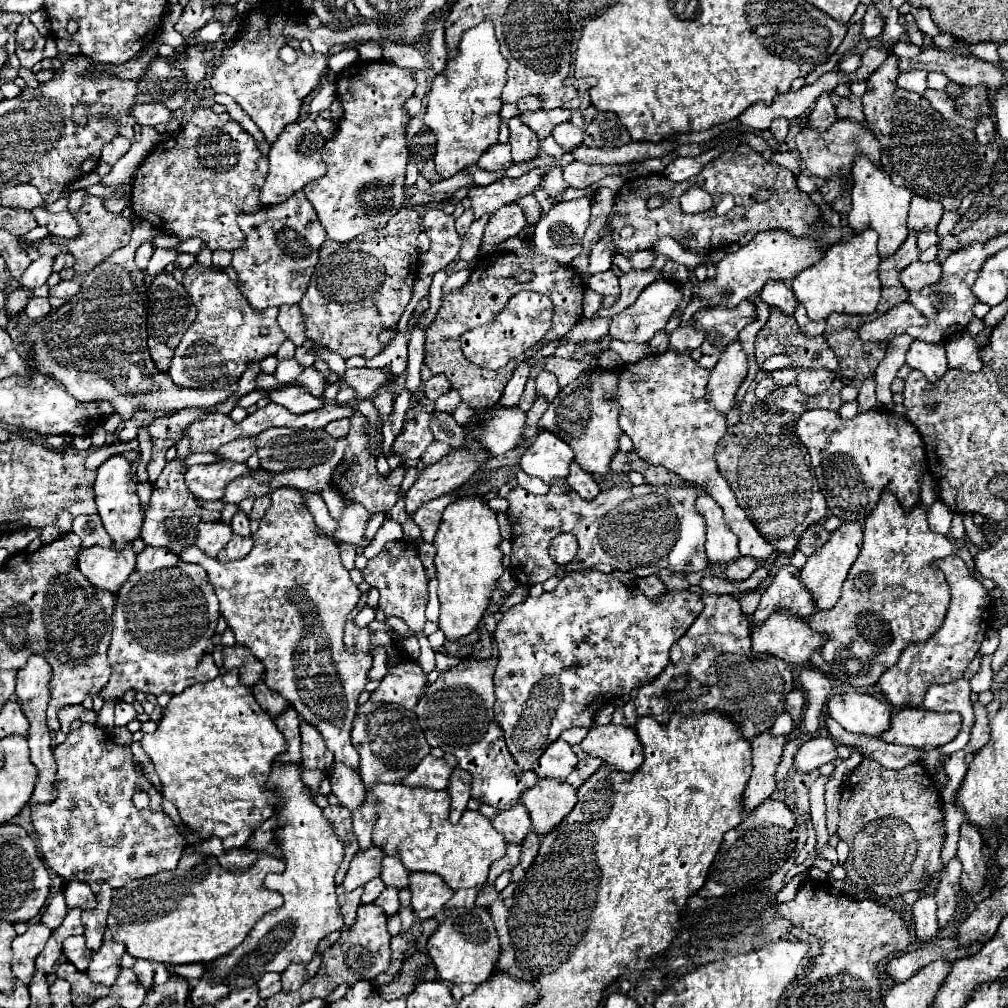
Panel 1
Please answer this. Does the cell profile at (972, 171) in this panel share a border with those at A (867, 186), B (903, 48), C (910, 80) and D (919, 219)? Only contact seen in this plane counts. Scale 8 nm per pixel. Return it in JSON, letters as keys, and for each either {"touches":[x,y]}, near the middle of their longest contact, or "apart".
{"A":{"touches":[894,182]},"B":{"touches":[894,53]},"C":{"touches":[905,88]},"D":{"touches":[933,200]}}

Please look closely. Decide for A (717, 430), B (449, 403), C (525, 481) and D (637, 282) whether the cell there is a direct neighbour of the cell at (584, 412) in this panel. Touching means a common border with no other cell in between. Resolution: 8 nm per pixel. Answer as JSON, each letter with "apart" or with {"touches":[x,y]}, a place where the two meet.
{"A":{"touches":[618,401]},"B":"apart","C":"apart","D":"apart"}

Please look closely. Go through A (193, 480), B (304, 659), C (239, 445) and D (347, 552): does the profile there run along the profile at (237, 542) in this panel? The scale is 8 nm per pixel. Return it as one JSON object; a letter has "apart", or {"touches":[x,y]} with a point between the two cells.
{"A":"apart","B":{"touches":[242,557]},"C":"apart","D":"apart"}

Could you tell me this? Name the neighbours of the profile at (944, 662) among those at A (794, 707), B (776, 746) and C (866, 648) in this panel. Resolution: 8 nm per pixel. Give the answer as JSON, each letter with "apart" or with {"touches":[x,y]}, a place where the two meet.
{"A":"apart","B":"apart","C":{"touches":[940,625]}}

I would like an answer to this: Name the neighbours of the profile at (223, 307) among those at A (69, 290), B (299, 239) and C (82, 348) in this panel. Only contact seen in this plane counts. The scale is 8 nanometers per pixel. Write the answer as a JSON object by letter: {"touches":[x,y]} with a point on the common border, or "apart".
{"A":"apart","B":{"touches":[250,302]},"C":{"touches":[196,388]}}

